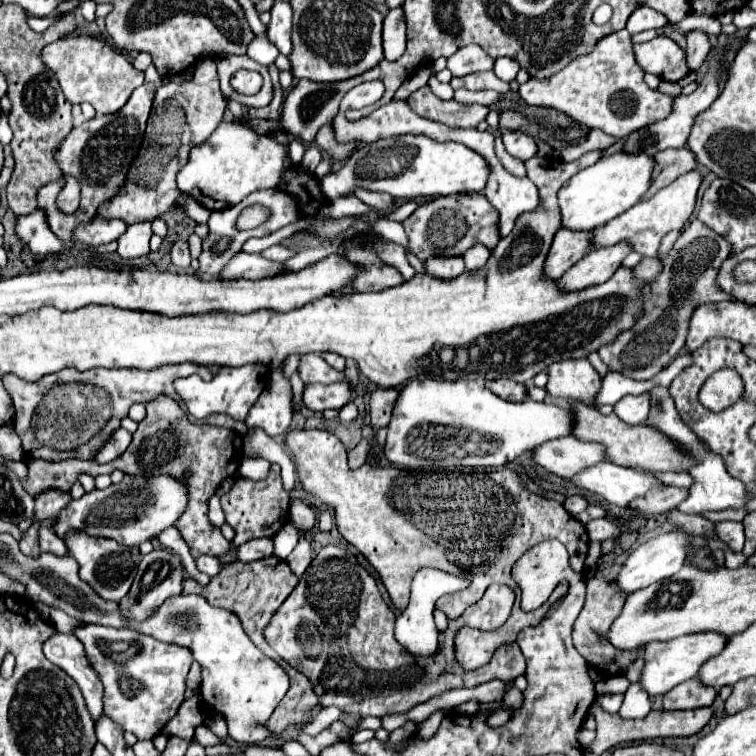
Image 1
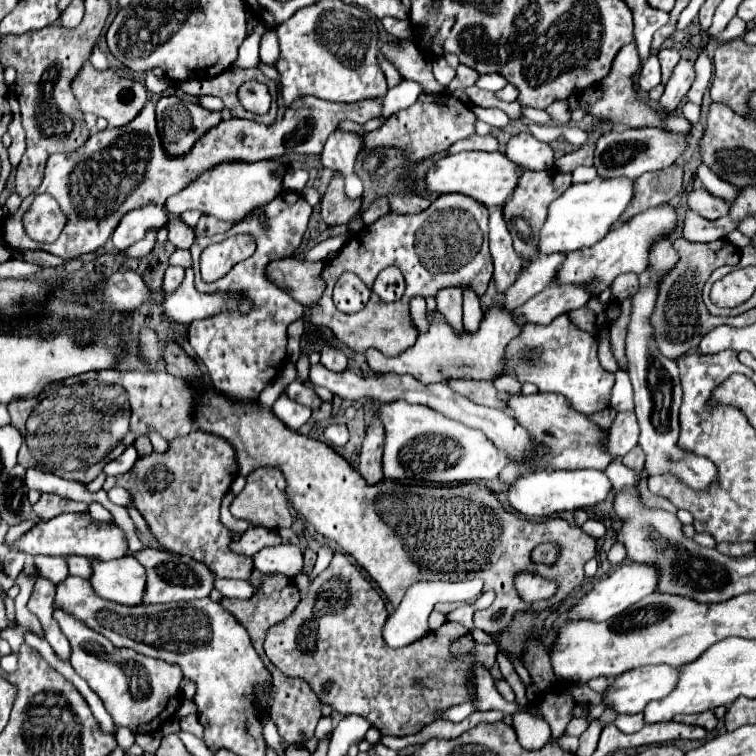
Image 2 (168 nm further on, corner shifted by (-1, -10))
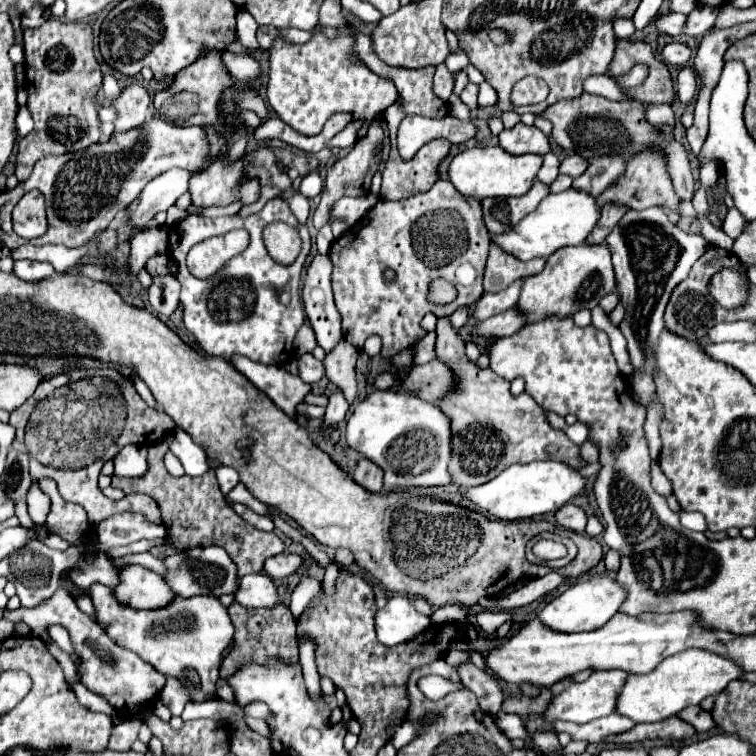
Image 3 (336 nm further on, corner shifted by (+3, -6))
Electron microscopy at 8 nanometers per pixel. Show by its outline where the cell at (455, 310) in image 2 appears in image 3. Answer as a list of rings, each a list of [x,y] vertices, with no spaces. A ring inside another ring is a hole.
[[[449,316],[437,318],[435,350],[439,360],[451,364],[451,370],[459,374],[459,392],[439,404],[453,424],[453,458],[449,470],[455,484],[479,486],[511,464],[529,464],[535,460],[557,460],[575,468],[587,466],[579,454],[579,446],[563,430],[551,428],[543,408],[527,392],[511,396],[505,378],[499,378],[491,368],[481,370],[465,358],[463,338],[451,326]]]

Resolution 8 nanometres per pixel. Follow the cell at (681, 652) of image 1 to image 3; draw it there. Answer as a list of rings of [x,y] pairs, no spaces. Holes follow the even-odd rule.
[[[625,670],[593,672],[585,682],[573,684],[565,692],[561,692],[559,696],[553,696],[551,706],[545,712],[545,720],[551,722],[551,720],[561,718],[561,720],[583,724],[583,722],[591,722],[591,720],[597,720],[597,718],[603,718],[603,716],[609,716],[609,714],[617,712],[617,700],[619,700],[619,694],[621,694],[629,676],[631,674],[625,672]]]

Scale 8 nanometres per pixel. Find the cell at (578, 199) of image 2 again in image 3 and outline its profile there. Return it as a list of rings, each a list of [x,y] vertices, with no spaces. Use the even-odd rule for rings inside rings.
[[[569,188],[565,192],[545,196],[541,204],[527,218],[523,218],[523,222],[513,226],[513,230],[509,230],[507,234],[493,236],[493,240],[503,250],[521,260],[531,260],[537,256],[549,258],[559,248],[583,244],[599,218],[601,218],[601,208],[597,204],[597,198],[585,190]]]

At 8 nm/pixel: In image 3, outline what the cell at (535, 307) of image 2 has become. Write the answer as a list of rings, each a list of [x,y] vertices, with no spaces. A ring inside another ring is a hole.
[[[513,306],[513,308],[505,310],[505,312],[499,312],[499,314],[487,318],[487,320],[483,320],[481,324],[477,324],[475,332],[481,334],[481,336],[485,336],[485,338],[511,336],[511,334],[519,332],[521,326],[525,326],[523,318],[525,318],[523,312],[517,306]]]

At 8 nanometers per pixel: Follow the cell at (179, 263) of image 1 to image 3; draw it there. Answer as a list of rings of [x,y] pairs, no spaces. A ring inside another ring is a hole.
[[[171,274],[153,278],[153,284],[149,286],[149,304],[157,316],[161,316],[161,318],[171,316],[179,306],[177,278]]]

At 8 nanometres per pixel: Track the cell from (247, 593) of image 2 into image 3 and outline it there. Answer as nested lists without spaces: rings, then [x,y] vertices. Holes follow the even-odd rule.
[[[247,574],[239,578],[239,588],[235,590],[235,600],[249,608],[275,606],[279,594],[275,582],[267,574]]]

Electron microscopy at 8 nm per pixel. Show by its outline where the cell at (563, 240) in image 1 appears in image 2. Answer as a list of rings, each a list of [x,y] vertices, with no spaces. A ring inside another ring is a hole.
[[[539,254],[517,278],[517,282],[505,292],[507,310],[515,310],[555,280],[555,270],[561,266],[565,254]]]

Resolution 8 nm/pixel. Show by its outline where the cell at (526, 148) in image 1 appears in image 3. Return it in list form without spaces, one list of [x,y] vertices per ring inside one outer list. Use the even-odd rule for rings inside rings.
[[[519,122],[499,134],[499,146],[509,154],[545,156],[549,152],[549,138],[539,128]]]

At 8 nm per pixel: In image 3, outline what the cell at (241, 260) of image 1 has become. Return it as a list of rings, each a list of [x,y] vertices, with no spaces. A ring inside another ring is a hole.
[[[317,254],[311,260],[303,280],[301,296],[309,324],[317,336],[317,344],[325,352],[331,352],[341,342],[343,332],[341,332],[341,316],[333,304],[329,256]]]

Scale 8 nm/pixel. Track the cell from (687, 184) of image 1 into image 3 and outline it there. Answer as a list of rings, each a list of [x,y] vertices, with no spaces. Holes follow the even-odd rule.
[[[583,244],[583,246],[565,246],[557,250],[543,272],[529,276],[523,284],[519,296],[519,310],[523,310],[527,322],[537,322],[547,316],[573,316],[581,308],[593,308],[599,300],[613,292],[615,280],[611,278],[611,250],[607,244]]]

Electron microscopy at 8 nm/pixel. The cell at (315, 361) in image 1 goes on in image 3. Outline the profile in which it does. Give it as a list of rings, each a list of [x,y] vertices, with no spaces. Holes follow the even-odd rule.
[[[305,354],[299,358],[299,376],[301,376],[301,380],[315,384],[321,378],[325,378],[325,366],[323,366],[323,362],[315,360],[313,354]]]

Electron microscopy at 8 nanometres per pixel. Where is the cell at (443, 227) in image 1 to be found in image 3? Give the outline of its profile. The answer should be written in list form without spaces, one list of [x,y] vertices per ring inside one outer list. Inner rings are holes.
[[[439,180],[429,192],[415,194],[407,200],[399,202],[379,200],[355,226],[351,226],[329,248],[329,258],[333,262],[331,284],[333,284],[335,306],[343,318],[343,338],[357,350],[363,350],[363,342],[369,336],[377,334],[383,340],[381,356],[389,358],[421,338],[421,318],[427,312],[445,316],[459,306],[473,306],[483,296],[481,282],[483,282],[489,242],[491,234],[483,222],[481,202],[459,194],[449,180]],[[383,268],[395,270],[397,276],[391,284],[383,280]],[[437,278],[443,278],[455,286],[457,298],[453,302],[449,304],[429,302],[429,286]]]

